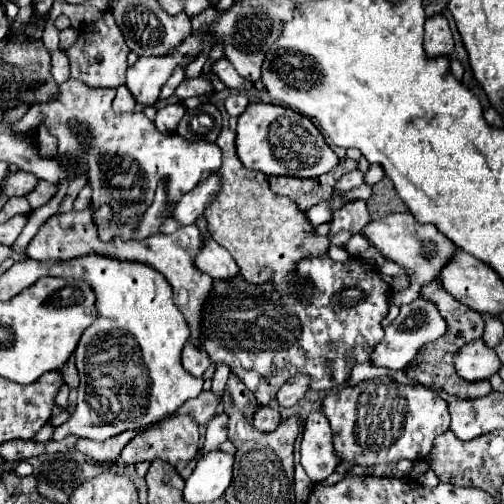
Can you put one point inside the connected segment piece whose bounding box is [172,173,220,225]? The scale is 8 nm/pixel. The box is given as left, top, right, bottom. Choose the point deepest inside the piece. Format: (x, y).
(194, 204)

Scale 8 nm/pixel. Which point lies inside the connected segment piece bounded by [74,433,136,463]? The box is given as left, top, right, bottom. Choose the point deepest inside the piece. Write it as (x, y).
(100, 451)

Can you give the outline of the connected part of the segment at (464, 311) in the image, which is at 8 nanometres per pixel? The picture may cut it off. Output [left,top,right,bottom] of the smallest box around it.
[406,281,492,399]

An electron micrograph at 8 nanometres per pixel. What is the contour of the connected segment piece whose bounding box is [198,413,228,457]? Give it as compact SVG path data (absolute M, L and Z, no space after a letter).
M218 413L210 419L210 423L206 425L206 437L204 437L204 449L198 453L198 457L206 455L206 451L214 451L220 447L220 443L224 443L228 439L228 415L226 413Z

